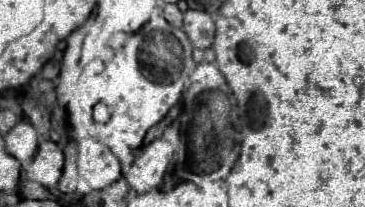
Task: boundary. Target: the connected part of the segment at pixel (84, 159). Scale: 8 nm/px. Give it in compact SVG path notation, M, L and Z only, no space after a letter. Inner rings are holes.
M83 138L77 142L77 168L79 174L91 184L91 188L105 188L121 176L119 158L95 138Z

